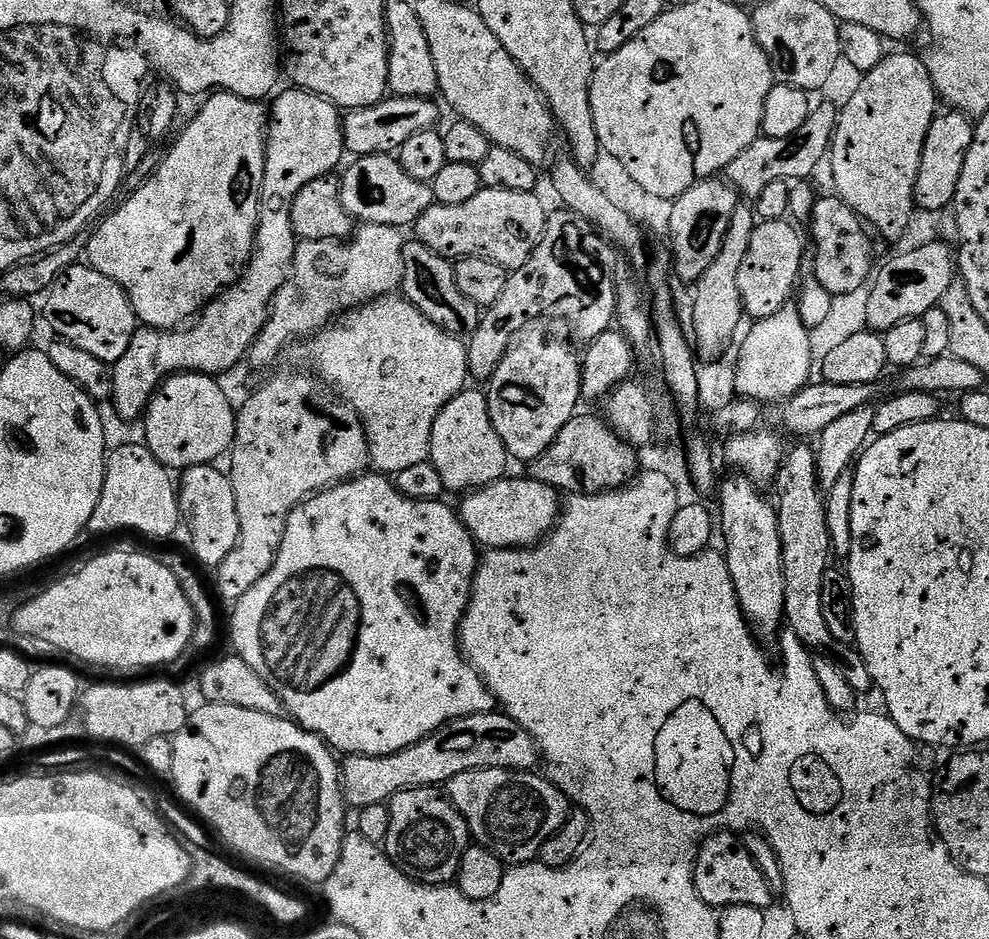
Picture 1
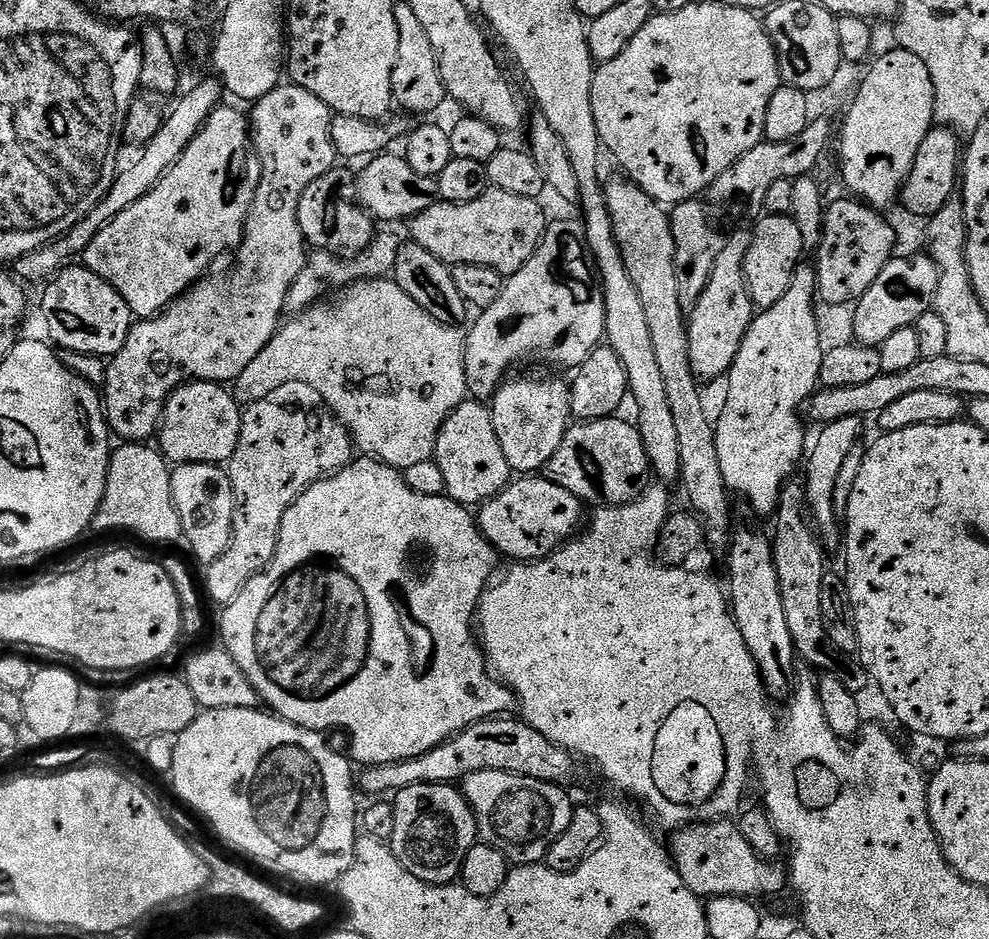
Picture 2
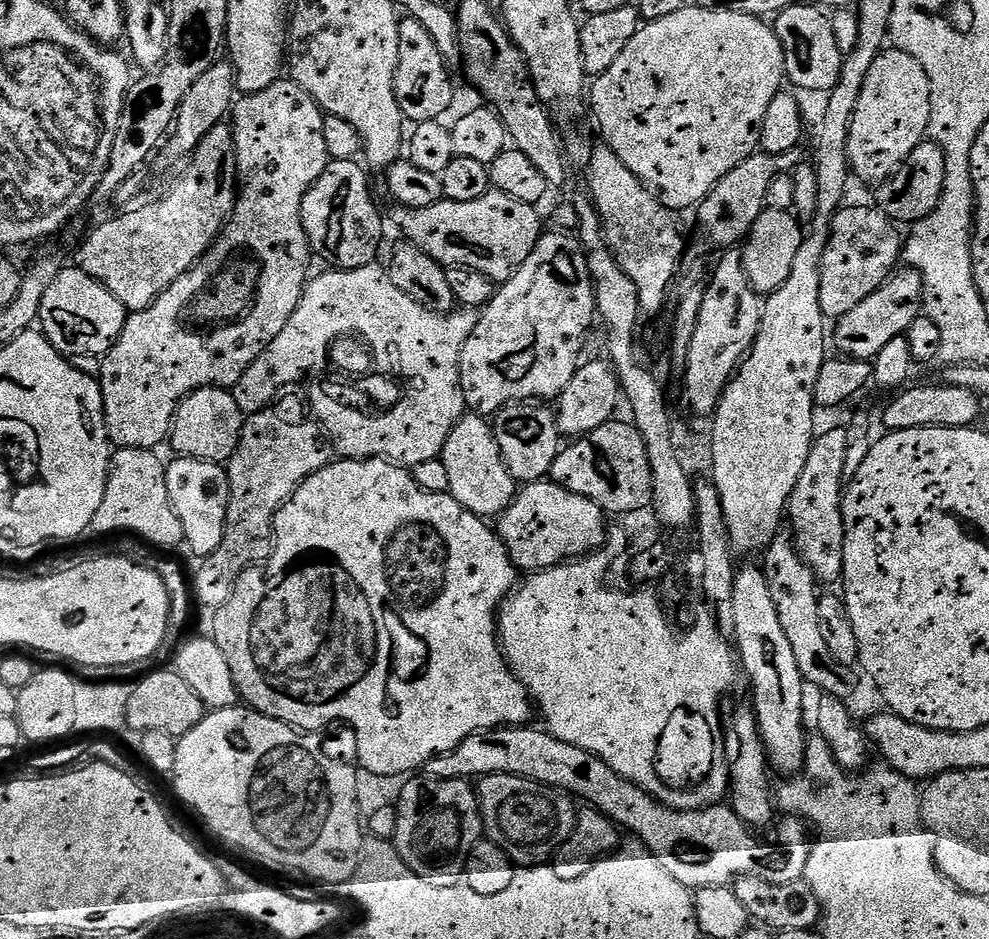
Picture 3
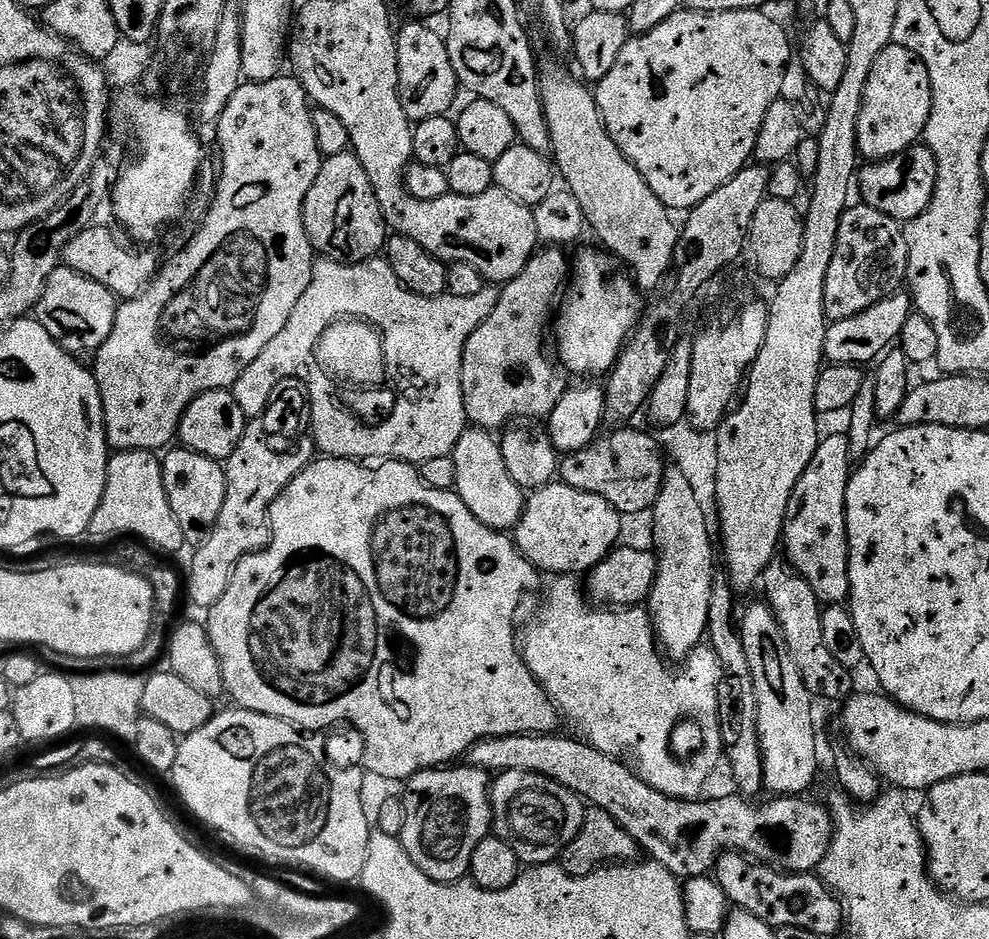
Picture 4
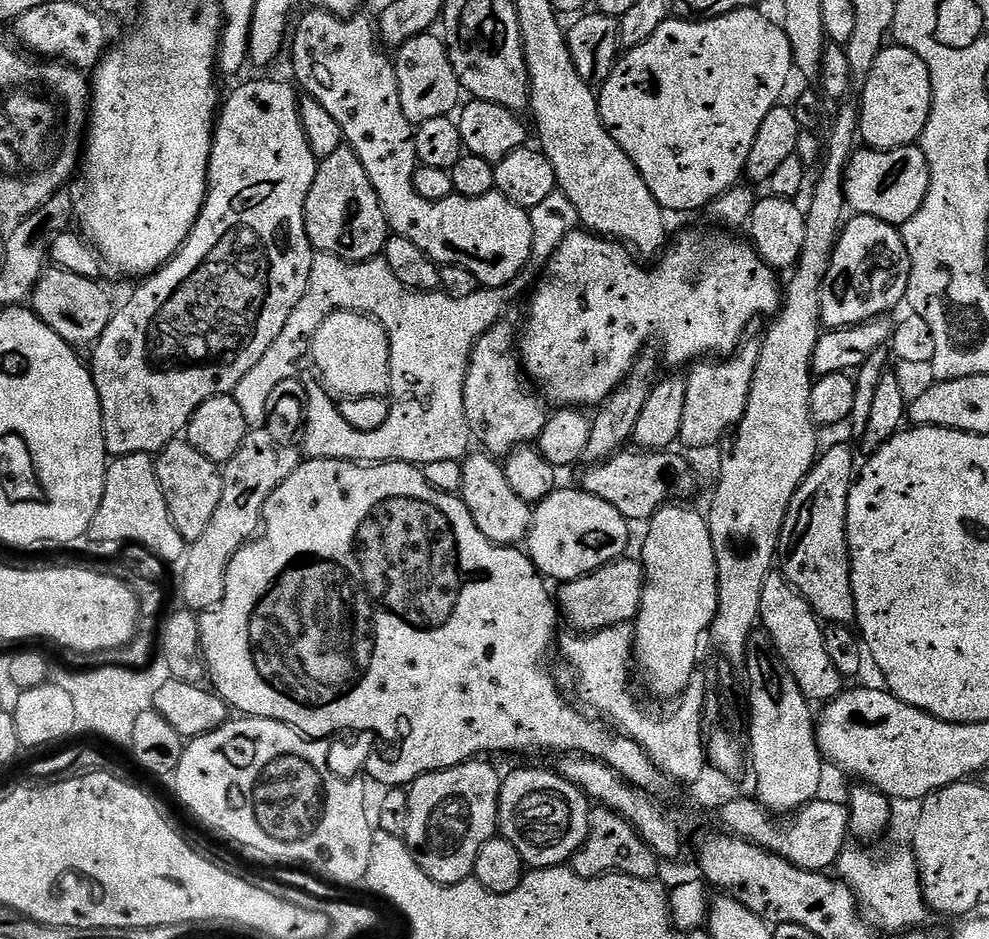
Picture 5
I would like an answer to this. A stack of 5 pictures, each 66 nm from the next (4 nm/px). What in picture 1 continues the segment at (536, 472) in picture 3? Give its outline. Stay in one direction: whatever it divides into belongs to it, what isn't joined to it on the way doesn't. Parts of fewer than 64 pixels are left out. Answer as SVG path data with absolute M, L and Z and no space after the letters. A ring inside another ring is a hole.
M527 336L517 339L502 358L492 379L487 381L486 395L492 425L494 430L498 430L498 438L502 438L509 457L513 461L531 462L544 453L546 446L550 446L554 438L558 438L558 430L562 430L562 426L566 426L566 422L570 422L570 418L577 415L579 408L576 407L582 404L581 357L575 356L571 346L563 344L560 340L543 340L540 336Z

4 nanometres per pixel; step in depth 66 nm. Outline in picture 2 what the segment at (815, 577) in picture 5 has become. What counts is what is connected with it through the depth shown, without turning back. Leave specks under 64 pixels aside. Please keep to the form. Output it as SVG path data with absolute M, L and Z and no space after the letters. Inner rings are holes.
M847 416L838 418L838 422L830 422L819 429L816 441L811 441L810 451L806 456L806 467L803 469L804 496L808 499L808 510L819 535L825 541L837 539L836 519L838 513L834 506L834 485L838 483L838 473L842 471L842 465L846 462L846 457L850 450L854 450L861 443L860 435L864 432L865 421L859 416Z

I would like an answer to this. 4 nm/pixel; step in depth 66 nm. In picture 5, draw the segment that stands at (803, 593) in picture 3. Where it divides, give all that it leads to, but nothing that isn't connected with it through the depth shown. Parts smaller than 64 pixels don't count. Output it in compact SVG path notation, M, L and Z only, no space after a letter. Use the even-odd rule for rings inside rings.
M772 571L762 582L762 602L760 603L759 627L767 632L774 642L786 670L798 682L802 694L809 701L827 702L845 691L846 678L838 674L834 662L826 655L826 642L824 641L825 625L816 611L802 598L802 594L779 571Z

